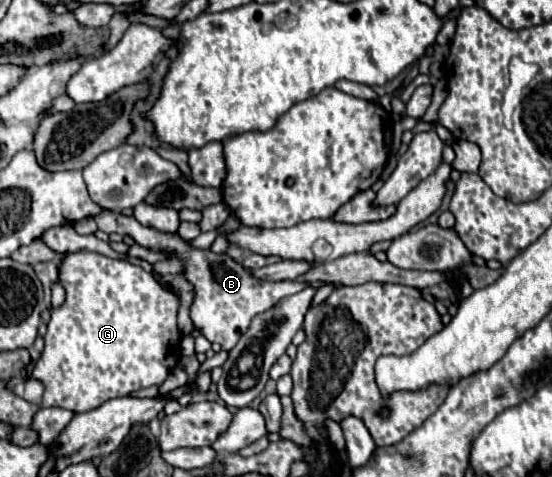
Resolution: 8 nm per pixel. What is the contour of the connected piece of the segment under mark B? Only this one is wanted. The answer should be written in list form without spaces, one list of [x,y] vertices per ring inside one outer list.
[[[101,212],[95,216],[95,222],[99,230],[111,234],[117,232],[121,236],[131,236],[139,246],[161,250],[169,258],[177,258],[183,266],[183,278],[193,286],[195,298],[189,306],[189,316],[195,324],[195,328],[209,340],[221,344],[223,350],[231,350],[239,334],[245,334],[245,328],[249,328],[249,320],[253,316],[267,312],[277,304],[281,298],[301,292],[301,288],[321,288],[325,282],[297,282],[297,280],[281,280],[281,282],[269,282],[269,280],[257,280],[251,270],[247,270],[243,264],[233,260],[227,254],[215,254],[213,250],[199,250],[193,248],[189,242],[185,242],[179,234],[165,234],[165,232],[153,232],[153,228],[145,228],[143,224],[137,224],[133,216],[123,216],[119,212]]]

